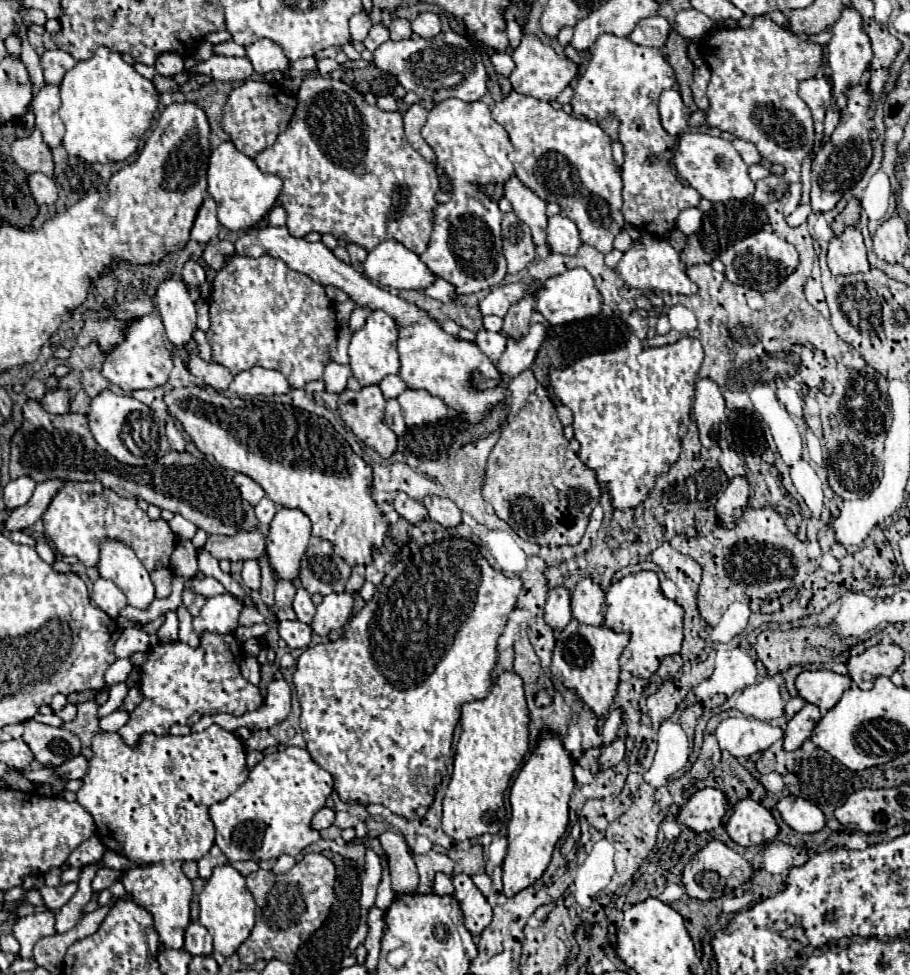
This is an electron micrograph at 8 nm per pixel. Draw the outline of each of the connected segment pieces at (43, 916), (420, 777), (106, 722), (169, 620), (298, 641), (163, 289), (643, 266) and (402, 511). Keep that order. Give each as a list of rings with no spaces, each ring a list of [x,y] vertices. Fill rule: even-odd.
[[[50,911],[22,917],[22,919],[18,919],[14,923],[14,929],[12,929],[12,935],[18,939],[18,943],[22,947],[20,955],[24,959],[32,957],[32,947],[34,947],[34,943],[38,939],[54,935],[54,933],[56,933],[56,929],[54,929],[54,917],[52,917]]]
[[[444,539],[442,543],[436,545],[428,545],[424,547],[418,555],[420,559],[406,559],[396,563],[386,577],[382,579],[382,583],[376,587],[376,595],[372,601],[368,601],[364,605],[364,609],[352,617],[346,635],[340,637],[334,643],[322,643],[316,647],[308,647],[296,665],[296,673],[294,673],[294,689],[296,689],[296,697],[300,701],[300,727],[302,727],[302,735],[306,741],[306,751],[310,753],[310,757],[322,767],[326,769],[332,779],[334,779],[334,791],[340,795],[340,799],[348,805],[370,805],[370,803],[380,803],[384,807],[388,807],[394,815],[400,815],[408,821],[418,819],[422,815],[426,815],[428,807],[434,801],[434,793],[436,787],[440,785],[442,777],[446,775],[446,759],[450,753],[450,745],[452,745],[452,735],[454,735],[454,727],[460,719],[460,707],[468,701],[474,699],[482,699],[486,697],[486,693],[490,693],[490,673],[496,665],[496,643],[500,633],[506,627],[508,615],[510,611],[516,607],[516,597],[520,593],[522,581],[516,577],[504,577],[500,571],[494,571],[488,561],[480,555],[478,547],[472,545],[472,559],[468,559],[468,553],[458,553],[458,549],[454,549],[454,545],[462,545],[456,539]]]
[[[114,711],[100,719],[100,727],[102,727],[102,731],[118,731],[126,721],[128,721],[126,711]]]
[[[170,611],[170,613],[166,615],[164,625],[162,625],[162,627],[158,629],[158,633],[156,633],[156,639],[158,639],[160,643],[172,643],[172,641],[178,639],[178,615],[176,615],[176,611]]]
[[[280,621],[278,633],[290,649],[306,649],[312,639],[312,629],[302,621]]]
[[[164,281],[158,287],[154,301],[166,327],[168,343],[176,349],[186,347],[186,343],[192,341],[192,335],[196,331],[196,309],[184,281]]]
[[[642,233],[640,241],[634,241],[630,251],[626,251],[622,255],[622,259],[618,261],[616,269],[618,277],[628,283],[634,289],[640,291],[660,291],[660,293],[670,293],[670,295],[694,295],[696,293],[696,285],[688,279],[684,265],[680,263],[680,255],[678,251],[674,251],[674,247],[668,241],[662,241],[650,233]]]
[[[398,493],[396,499],[392,501],[392,505],[394,505],[394,509],[398,511],[398,515],[404,517],[406,521],[410,521],[412,525],[422,523],[422,521],[428,519],[426,507],[424,507],[422,503],[418,503],[418,501],[414,501],[412,497],[408,497],[406,493]]]

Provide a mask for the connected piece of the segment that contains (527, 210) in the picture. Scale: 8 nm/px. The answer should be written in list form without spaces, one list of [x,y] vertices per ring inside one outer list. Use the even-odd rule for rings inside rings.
[[[518,177],[506,181],[504,197],[510,199],[516,217],[530,227],[534,245],[538,247],[546,245],[546,225],[548,225],[546,203],[534,191],[526,189],[526,185],[518,181]]]

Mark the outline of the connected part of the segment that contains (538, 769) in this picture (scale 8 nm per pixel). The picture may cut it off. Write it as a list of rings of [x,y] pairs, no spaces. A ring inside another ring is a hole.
[[[542,737],[530,759],[520,769],[510,789],[512,817],[508,823],[508,853],[502,863],[504,895],[514,897],[522,889],[534,885],[546,871],[558,839],[568,827],[568,801],[574,791],[574,761],[564,751],[558,737]]]

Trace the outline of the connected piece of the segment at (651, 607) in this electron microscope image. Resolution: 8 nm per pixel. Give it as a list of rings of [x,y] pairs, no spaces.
[[[640,571],[636,575],[628,575],[618,583],[610,585],[606,593],[606,627],[616,633],[630,631],[630,643],[620,657],[620,669],[632,673],[634,677],[650,677],[658,671],[660,661],[668,655],[680,651],[682,645],[682,619],[684,611],[676,601],[666,599],[660,593],[658,575],[652,571]]]

